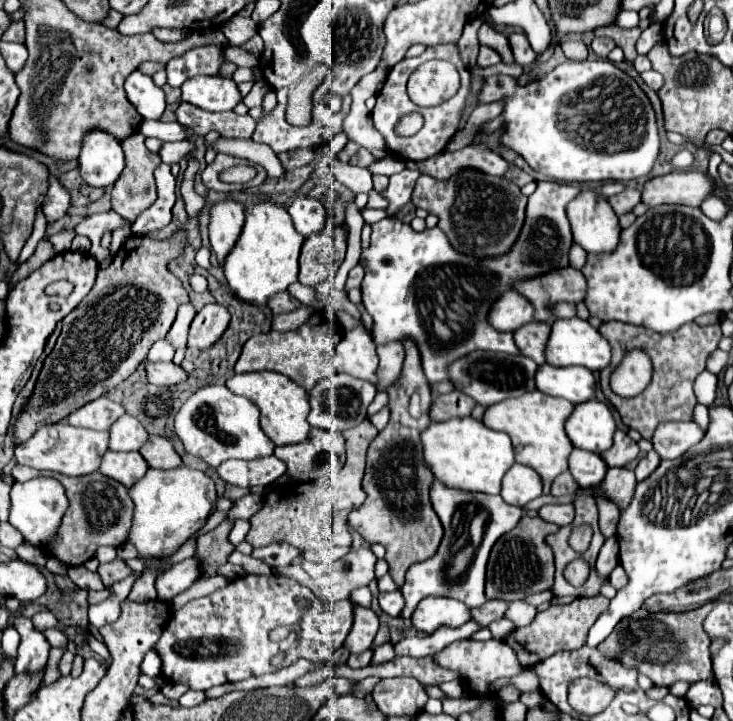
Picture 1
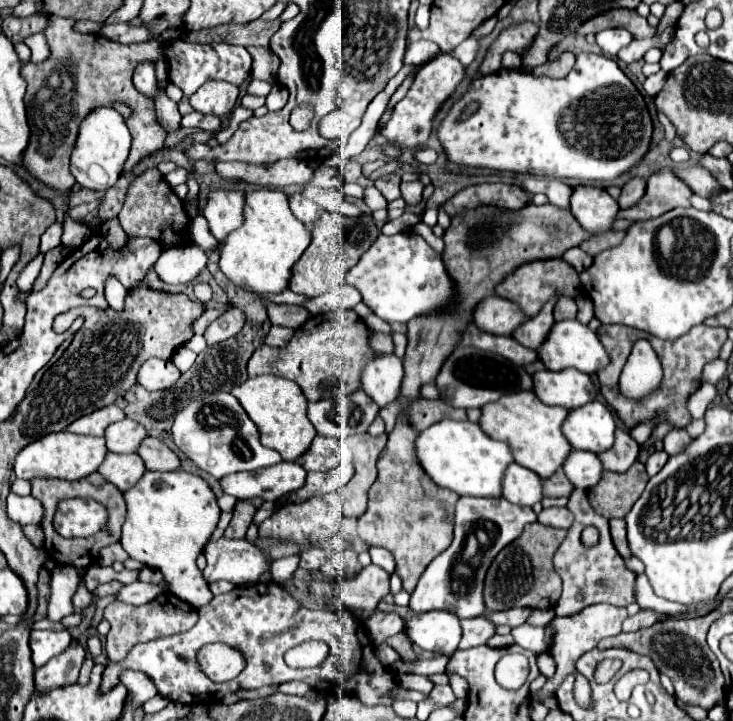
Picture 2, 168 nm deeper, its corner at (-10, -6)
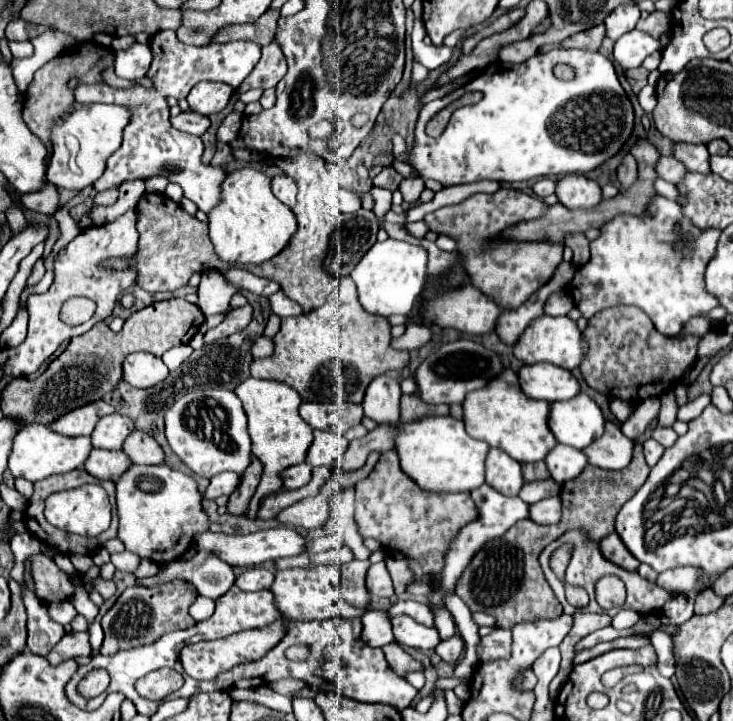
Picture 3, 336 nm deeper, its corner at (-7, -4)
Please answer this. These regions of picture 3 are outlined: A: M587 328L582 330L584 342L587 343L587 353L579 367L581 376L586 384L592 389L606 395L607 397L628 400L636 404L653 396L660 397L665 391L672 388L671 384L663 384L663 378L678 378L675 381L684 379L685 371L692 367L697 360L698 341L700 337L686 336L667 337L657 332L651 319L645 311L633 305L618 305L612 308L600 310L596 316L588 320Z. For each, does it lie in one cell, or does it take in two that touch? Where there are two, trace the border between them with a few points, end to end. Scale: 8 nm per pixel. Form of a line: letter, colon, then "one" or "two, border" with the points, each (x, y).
A: one

